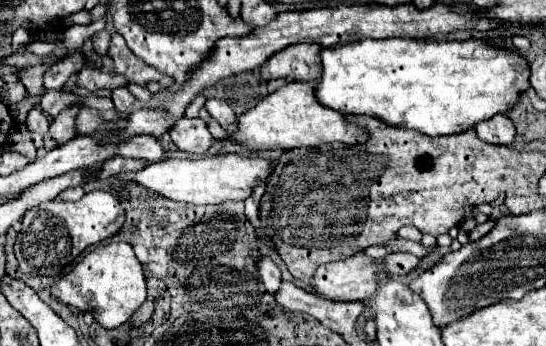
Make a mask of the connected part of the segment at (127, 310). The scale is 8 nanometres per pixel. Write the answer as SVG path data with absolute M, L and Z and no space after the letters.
M112 242L94 248L86 254L64 278L52 284L52 298L66 306L76 306L90 312L104 328L124 324L146 300L146 278L140 260L126 242Z

